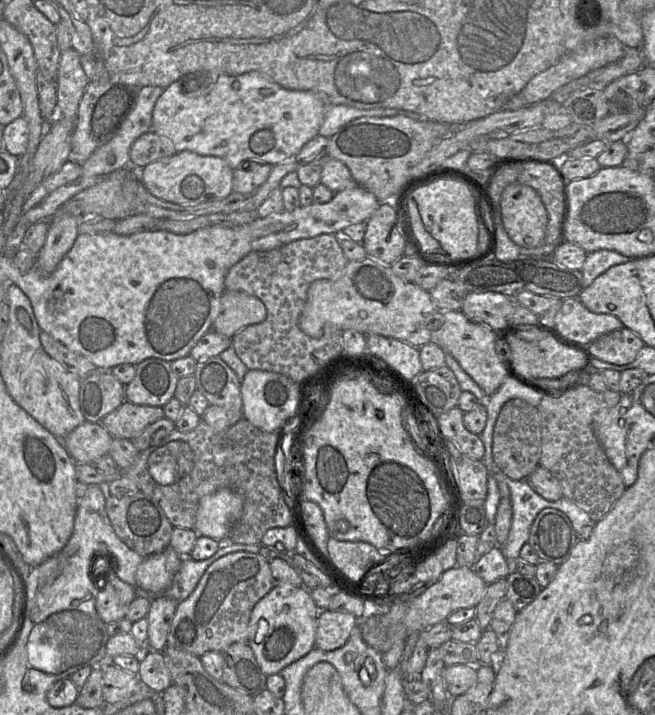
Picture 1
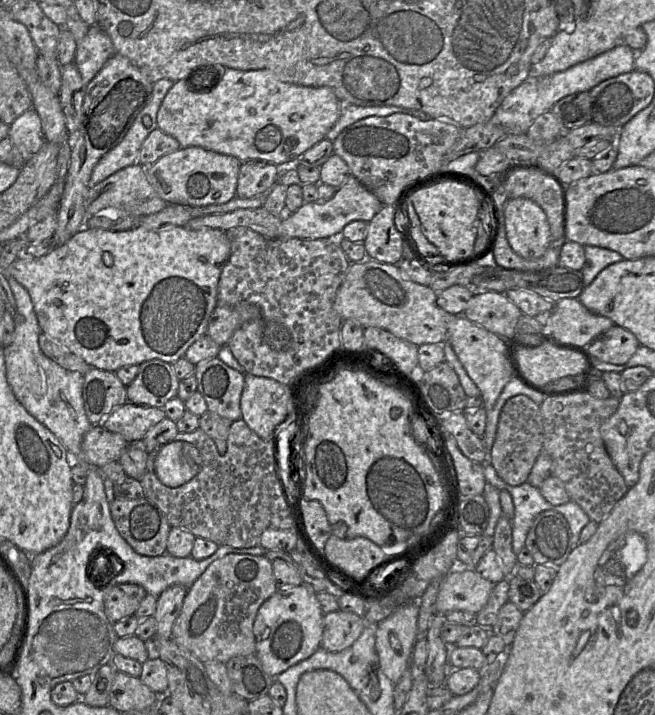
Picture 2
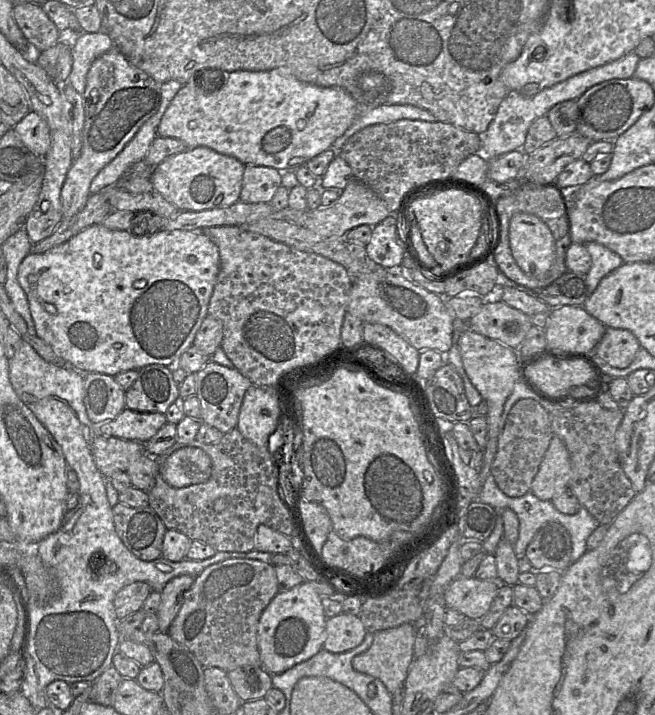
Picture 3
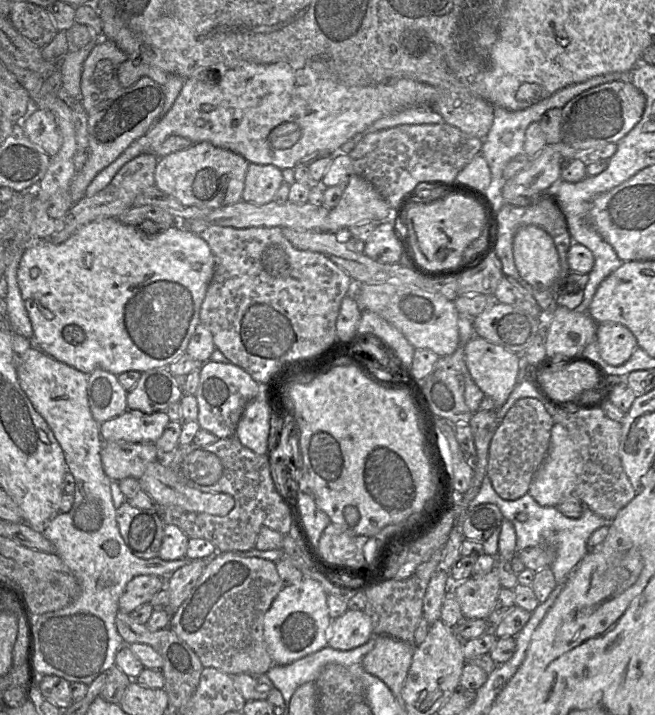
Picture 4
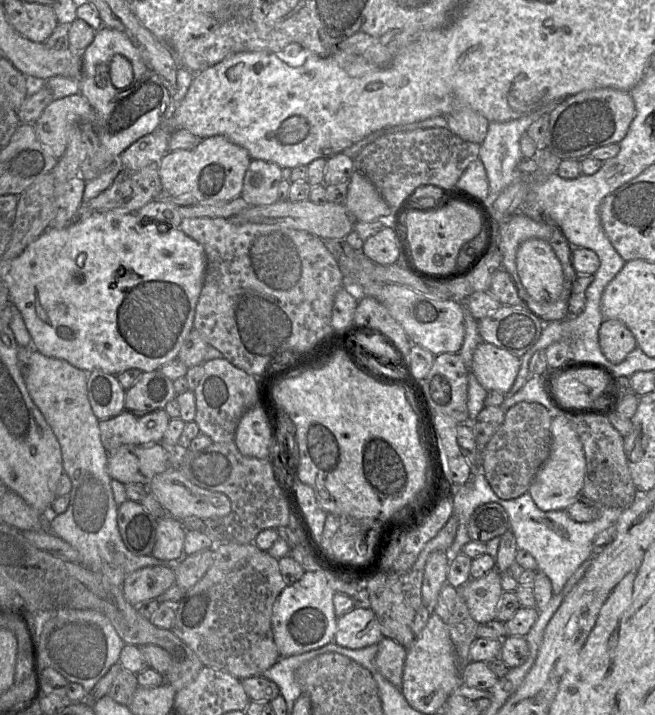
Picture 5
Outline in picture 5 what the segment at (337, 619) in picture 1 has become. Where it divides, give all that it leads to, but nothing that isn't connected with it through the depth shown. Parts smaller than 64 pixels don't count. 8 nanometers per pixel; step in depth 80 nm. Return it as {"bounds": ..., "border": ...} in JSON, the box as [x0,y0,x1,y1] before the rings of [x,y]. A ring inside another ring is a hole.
{"bounds":[334,608,383,650],"border":[[[353,608],[337,619],[334,643],[358,650],[377,645],[383,635],[379,622],[370,608]]]}

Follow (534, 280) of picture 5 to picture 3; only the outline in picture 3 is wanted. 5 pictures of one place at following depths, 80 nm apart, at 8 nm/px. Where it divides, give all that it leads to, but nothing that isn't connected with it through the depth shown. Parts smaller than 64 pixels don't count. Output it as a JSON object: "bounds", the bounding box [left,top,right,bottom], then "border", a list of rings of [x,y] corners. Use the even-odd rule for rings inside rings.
{"bounds":[509,213,555,276],"border":[[[516,213],[509,224],[509,242],[518,267],[527,275],[543,276],[555,261],[555,239],[537,216]]]}

